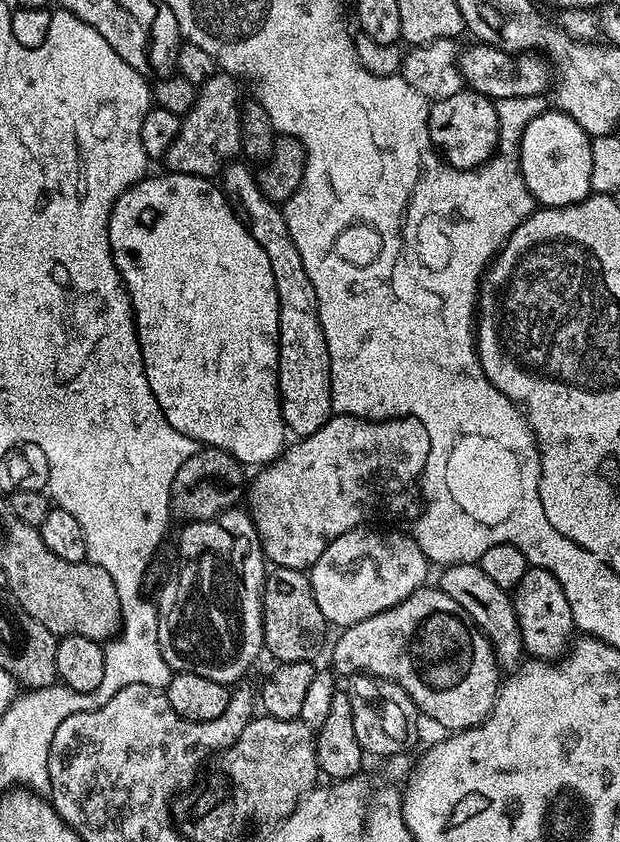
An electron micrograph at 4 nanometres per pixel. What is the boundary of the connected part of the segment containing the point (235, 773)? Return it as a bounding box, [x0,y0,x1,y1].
[219,714,317,820]

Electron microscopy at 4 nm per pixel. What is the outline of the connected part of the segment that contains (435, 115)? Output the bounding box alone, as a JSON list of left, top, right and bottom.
[428,90,499,168]

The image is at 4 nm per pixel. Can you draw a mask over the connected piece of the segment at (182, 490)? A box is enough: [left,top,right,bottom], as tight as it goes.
[172,447,246,522]

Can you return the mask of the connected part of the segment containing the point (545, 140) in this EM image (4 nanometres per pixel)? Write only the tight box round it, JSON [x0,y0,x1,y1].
[519,110,592,208]

